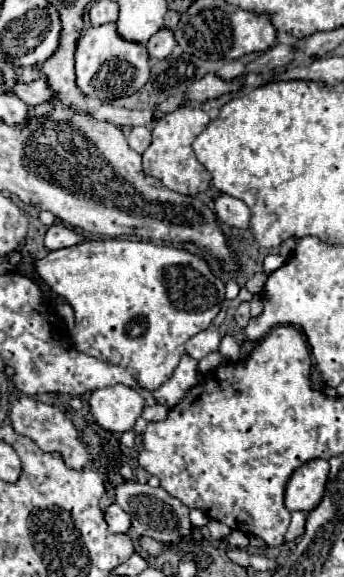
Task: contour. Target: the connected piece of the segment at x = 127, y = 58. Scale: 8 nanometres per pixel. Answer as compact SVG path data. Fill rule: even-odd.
M116 22L88 28L76 50L76 84L92 100L116 100L132 96L150 78L150 54L140 42L126 42L118 30Z

